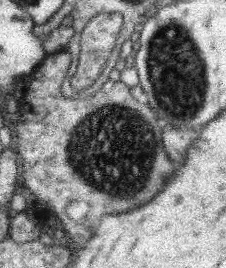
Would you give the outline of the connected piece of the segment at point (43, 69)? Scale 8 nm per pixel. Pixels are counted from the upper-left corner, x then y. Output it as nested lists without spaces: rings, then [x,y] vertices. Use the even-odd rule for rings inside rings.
[[[68,50],[47,55],[41,66],[28,77],[26,90],[18,101],[20,115],[16,132],[18,154],[22,156],[24,170],[23,185],[40,200],[46,202],[52,212],[64,224],[67,242],[74,247],[84,246],[92,232],[98,228],[100,218],[112,212],[130,210],[146,204],[164,184],[166,174],[172,174],[172,164],[166,162],[166,152],[162,150],[160,130],[162,123],[154,120],[154,112],[148,104],[142,104],[132,96],[129,86],[120,81],[106,81],[102,88],[85,99],[72,99],[62,95],[61,84],[69,70]],[[70,208],[82,208],[80,214],[70,214]]]

